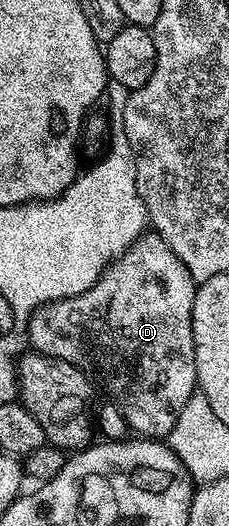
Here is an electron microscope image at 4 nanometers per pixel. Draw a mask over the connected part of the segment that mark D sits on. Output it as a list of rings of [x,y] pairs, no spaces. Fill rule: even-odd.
[[[146,233],[138,237],[121,254],[121,258],[114,259],[110,263],[109,268],[101,274],[99,281],[95,281],[95,285],[91,289],[70,299],[59,299],[55,303],[47,303],[34,311],[27,320],[30,343],[28,346],[41,355],[50,355],[53,359],[62,359],[71,365],[80,367],[90,376],[101,375],[106,389],[109,390],[108,398],[116,403],[117,408],[123,413],[130,432],[137,437],[160,440],[162,437],[168,437],[171,429],[175,429],[175,421],[179,421],[179,413],[183,413],[183,405],[187,405],[189,398],[198,390],[197,374],[195,373],[195,345],[193,344],[193,306],[197,289],[198,284],[191,277],[187,265],[183,265],[183,261],[179,261],[179,257],[175,257],[175,253],[167,245],[167,241],[163,241],[163,237],[156,233]]]

